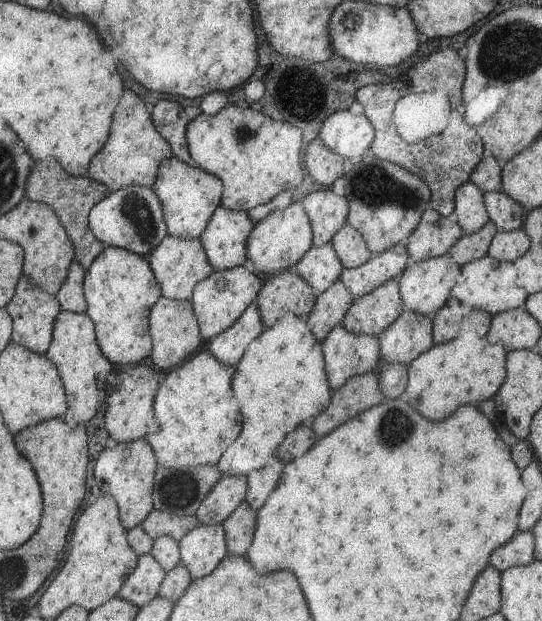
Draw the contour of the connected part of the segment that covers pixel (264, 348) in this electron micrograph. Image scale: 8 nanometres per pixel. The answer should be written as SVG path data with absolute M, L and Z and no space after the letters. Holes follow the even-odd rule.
M285 314L271 327L265 327L245 349L243 357L237 365L231 369L231 397L235 399L235 409L239 409L239 437L227 449L223 449L223 455L219 455L217 467L222 476L244 475L246 479L246 494L244 500L257 511L271 489L275 489L279 481L279 473L283 463L277 459L277 441L285 431L291 431L295 425L306 424L307 417L315 417L320 414L330 402L332 391L328 386L324 361L322 356L322 342L318 342L309 331L306 316ZM283 419L285 427L283 431L275 433L271 437L271 443L267 445L267 425L277 425L277 421Z

